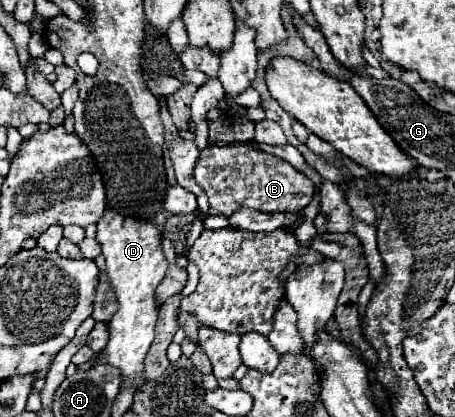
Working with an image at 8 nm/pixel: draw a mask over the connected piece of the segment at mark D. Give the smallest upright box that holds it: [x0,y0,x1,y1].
[97,209,167,385]

